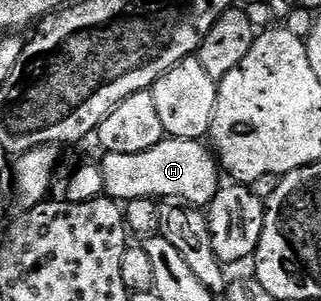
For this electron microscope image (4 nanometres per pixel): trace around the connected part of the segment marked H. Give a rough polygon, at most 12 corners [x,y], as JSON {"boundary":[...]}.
{"boundary":[[168,137],[104,153],[104,193],[208,207],[221,166],[200,141]]}

